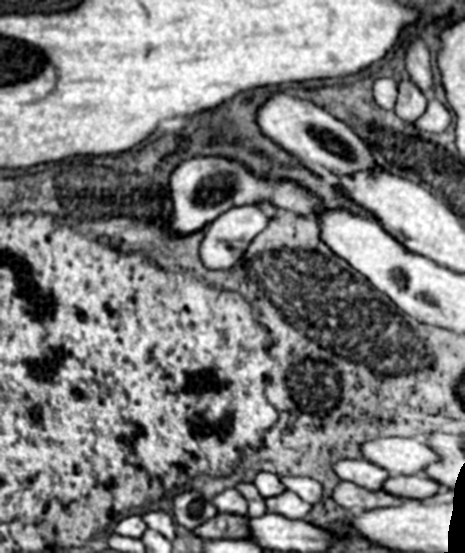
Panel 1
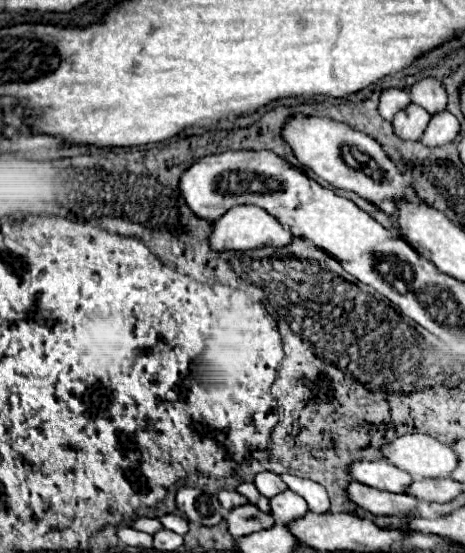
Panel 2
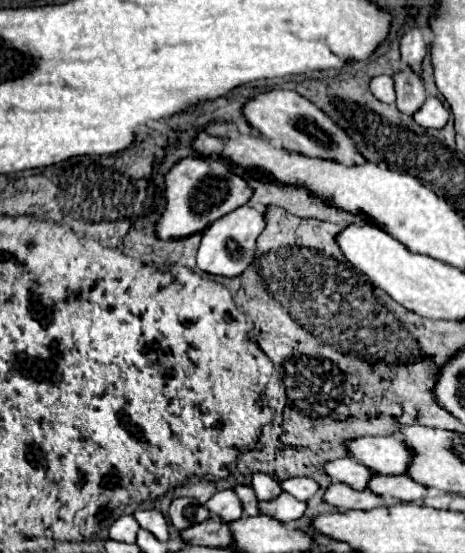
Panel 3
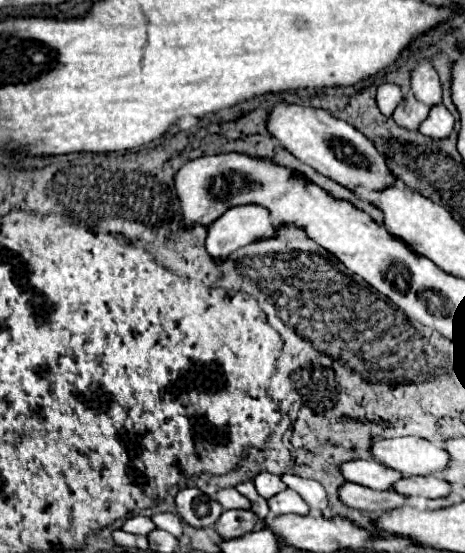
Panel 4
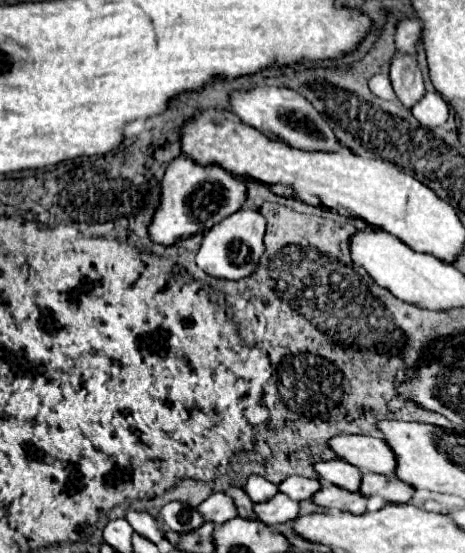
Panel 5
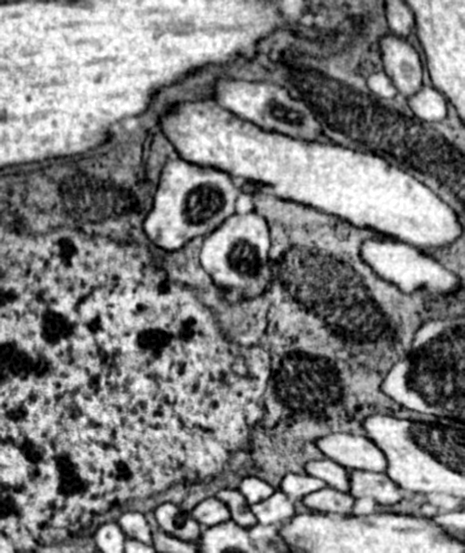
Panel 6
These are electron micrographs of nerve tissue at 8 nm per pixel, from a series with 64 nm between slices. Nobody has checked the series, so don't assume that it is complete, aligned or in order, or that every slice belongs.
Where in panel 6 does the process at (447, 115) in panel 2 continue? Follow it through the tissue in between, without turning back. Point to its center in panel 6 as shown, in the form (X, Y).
(428, 103)

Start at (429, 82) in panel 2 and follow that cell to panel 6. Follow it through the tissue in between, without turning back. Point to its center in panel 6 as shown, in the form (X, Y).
(400, 20)

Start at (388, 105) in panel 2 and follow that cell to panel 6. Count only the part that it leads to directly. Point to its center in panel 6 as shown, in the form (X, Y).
(380, 83)

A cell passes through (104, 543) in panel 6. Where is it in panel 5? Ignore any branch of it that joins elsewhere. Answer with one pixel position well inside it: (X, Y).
(118, 533)

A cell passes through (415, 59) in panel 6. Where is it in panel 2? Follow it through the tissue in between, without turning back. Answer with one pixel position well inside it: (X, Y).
(410, 122)

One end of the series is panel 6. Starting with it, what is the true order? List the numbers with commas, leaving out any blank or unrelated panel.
6, 5, 3, 1, 4, 2

